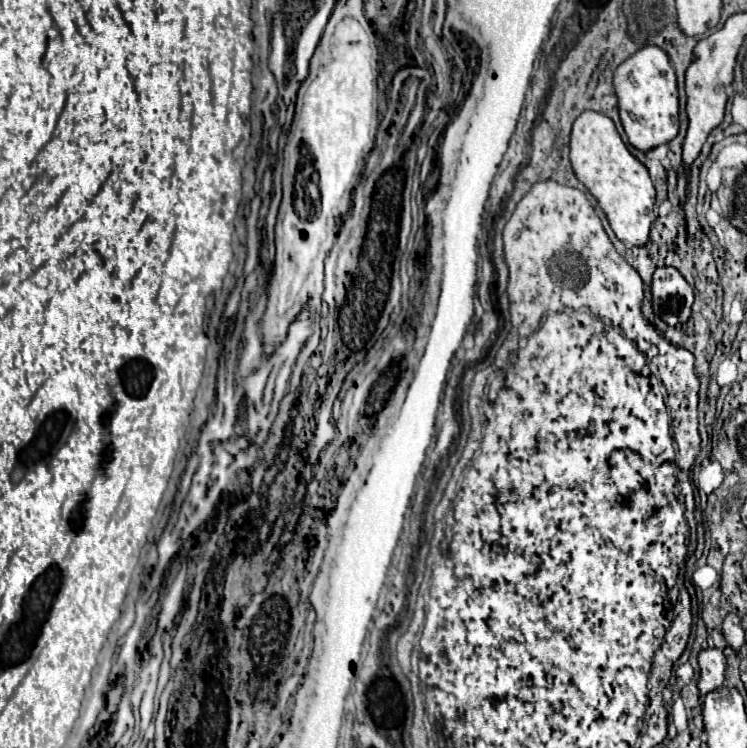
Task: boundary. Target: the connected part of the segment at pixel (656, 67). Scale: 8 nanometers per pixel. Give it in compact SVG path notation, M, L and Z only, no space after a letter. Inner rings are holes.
M644 46L622 62L614 72L614 88L618 96L618 112L628 142L648 152L668 144L678 134L678 88L676 74L668 62L668 54L658 46Z

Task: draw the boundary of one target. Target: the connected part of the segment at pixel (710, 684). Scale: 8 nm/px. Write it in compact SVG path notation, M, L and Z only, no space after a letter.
M706 648L698 656L698 664L700 664L698 690L700 690L700 696L706 696L708 692L722 686L724 670L726 670L726 658L718 648Z

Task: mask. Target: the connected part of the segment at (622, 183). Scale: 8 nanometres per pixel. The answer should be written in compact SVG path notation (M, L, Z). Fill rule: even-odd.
M586 110L576 118L570 138L570 162L576 178L602 206L616 238L632 246L644 246L656 220L654 186L646 166L628 152L614 122L608 116Z

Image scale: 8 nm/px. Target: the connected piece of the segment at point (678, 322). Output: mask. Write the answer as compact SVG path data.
M670 266L656 268L650 290L654 314L672 328L684 328L690 320L694 290L680 272Z

